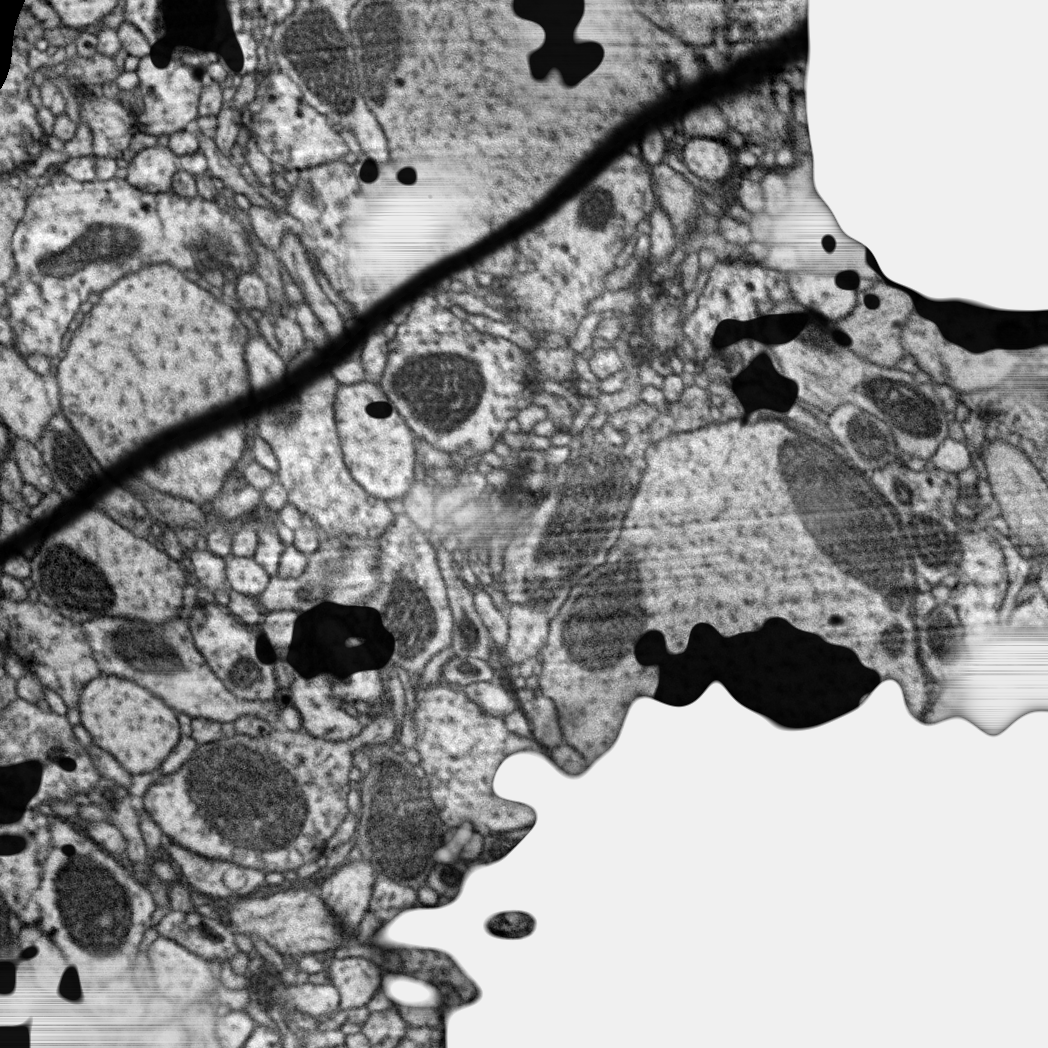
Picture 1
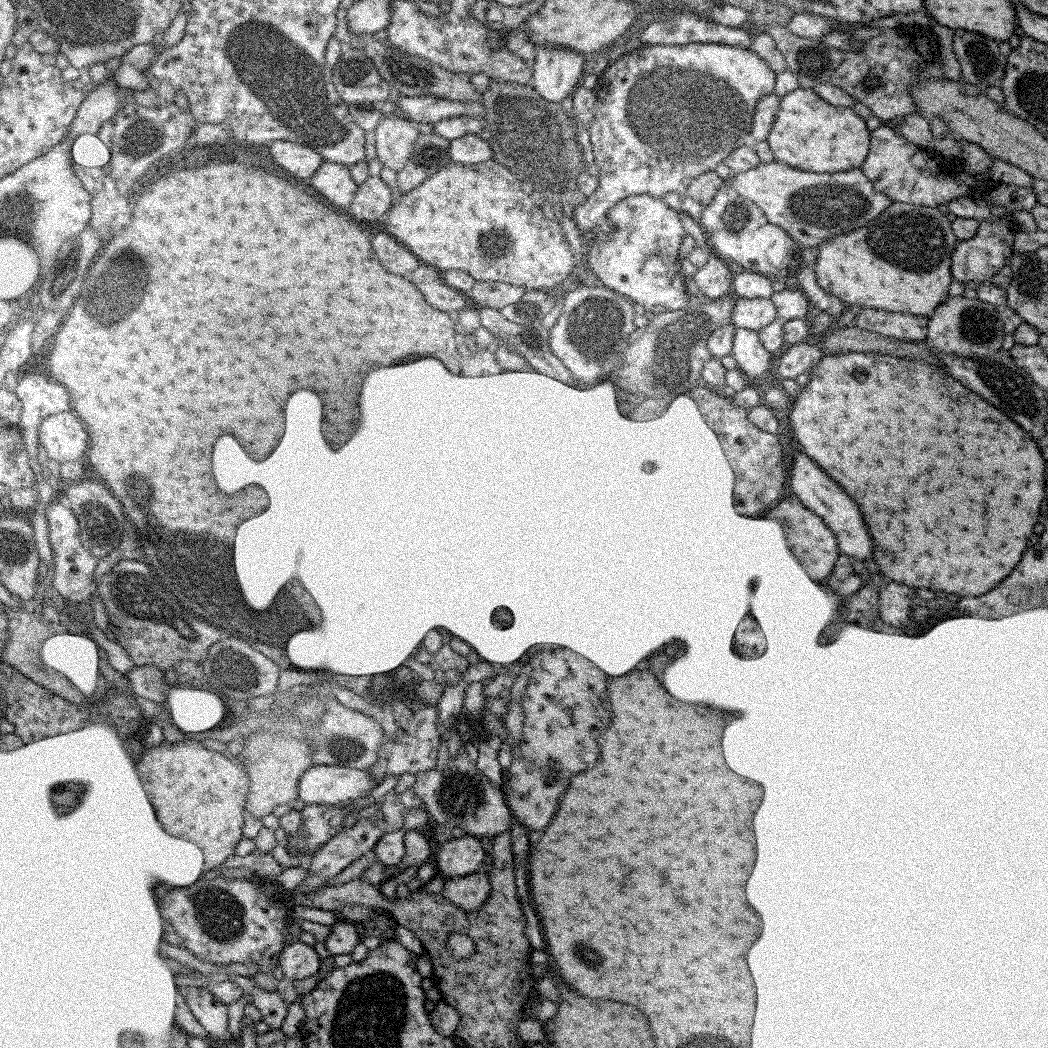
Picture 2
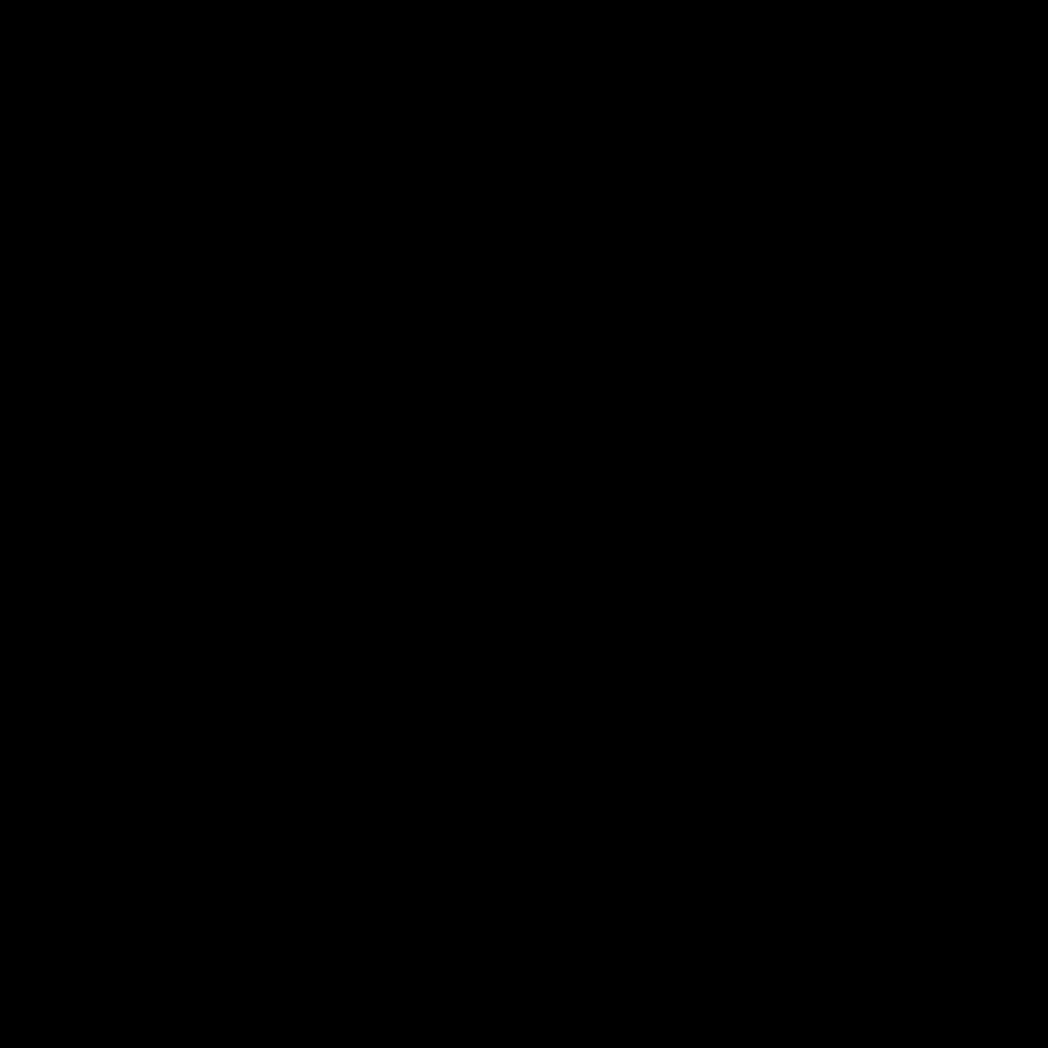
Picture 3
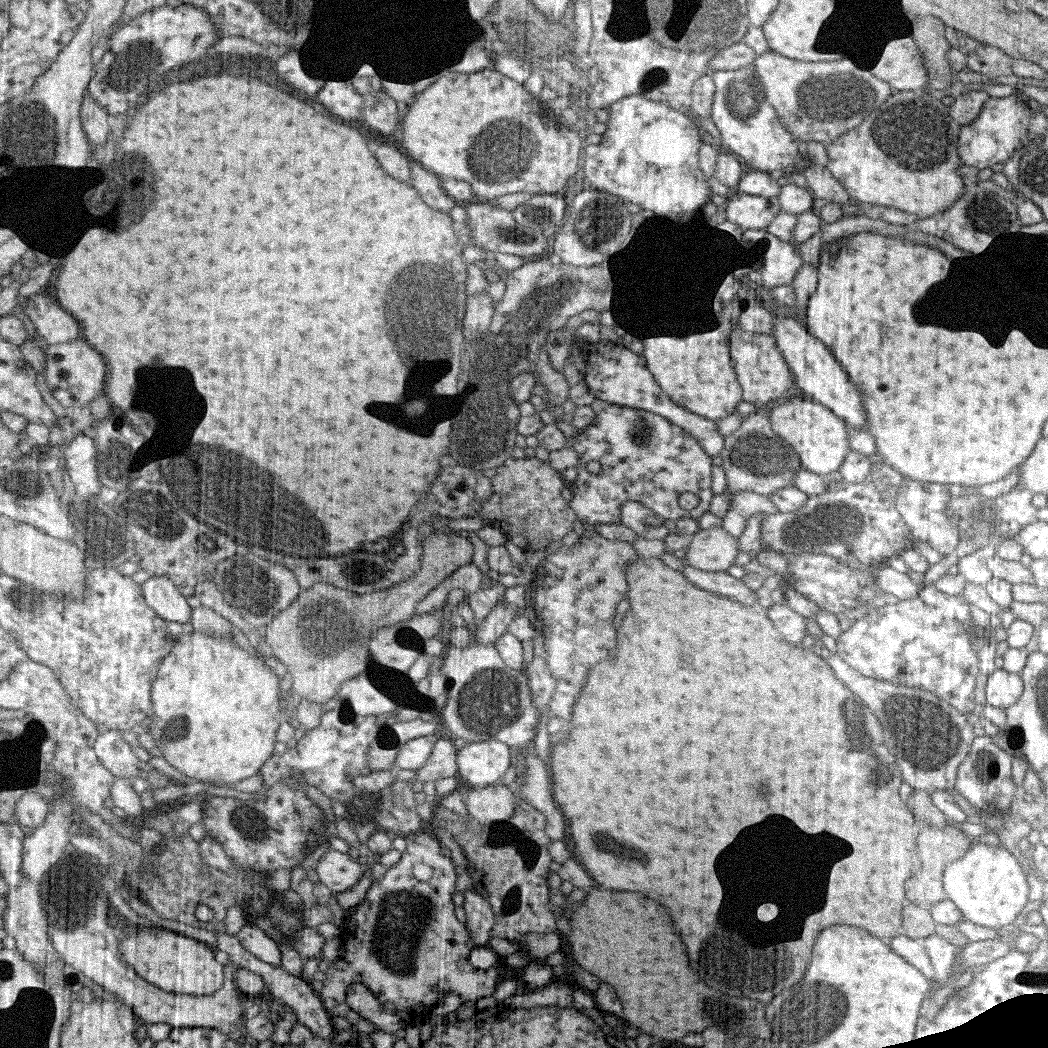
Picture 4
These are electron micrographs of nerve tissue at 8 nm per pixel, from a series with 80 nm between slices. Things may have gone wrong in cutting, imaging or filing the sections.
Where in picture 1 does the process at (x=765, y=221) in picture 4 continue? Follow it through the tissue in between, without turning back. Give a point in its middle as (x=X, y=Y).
(x=249, y=576)

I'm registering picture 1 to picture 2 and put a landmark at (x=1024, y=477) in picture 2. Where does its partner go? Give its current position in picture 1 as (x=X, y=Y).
(x=82, y=361)

